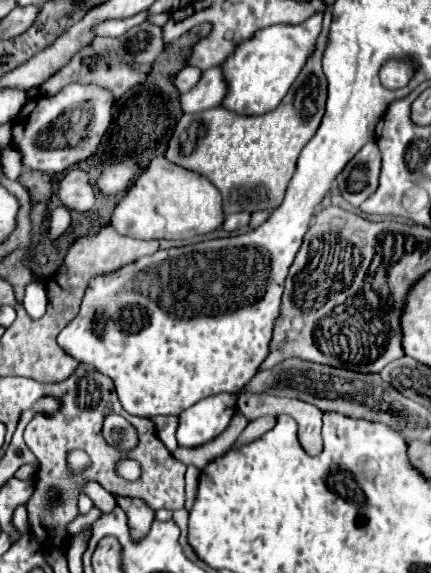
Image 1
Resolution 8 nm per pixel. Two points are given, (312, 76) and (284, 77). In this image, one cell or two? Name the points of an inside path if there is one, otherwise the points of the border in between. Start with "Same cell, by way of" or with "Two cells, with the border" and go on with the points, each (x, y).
Two cells, with the border (288, 93), (294, 82), (298, 79), (299, 73), (305, 69), (306, 62), (310, 59), (310, 56), (316, 51), (322, 26)

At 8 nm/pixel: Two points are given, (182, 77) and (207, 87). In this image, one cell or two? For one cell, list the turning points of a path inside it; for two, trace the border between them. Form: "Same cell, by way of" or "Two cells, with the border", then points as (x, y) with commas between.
Two cells, with the border (181, 93), (189, 92), (192, 88), (194, 88), (194, 86), (198, 84), (198, 82), (200, 81), (200, 78), (202, 78), (203, 71)

